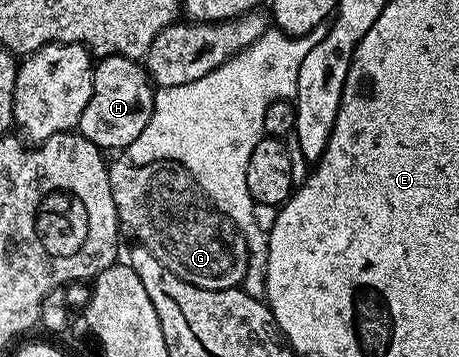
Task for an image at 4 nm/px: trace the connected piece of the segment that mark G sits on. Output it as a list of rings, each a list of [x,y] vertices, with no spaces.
[[[125,158],[109,165],[112,198],[118,211],[118,222],[135,236],[139,245],[145,246],[168,270],[172,270],[184,282],[200,286],[204,290],[228,290],[241,285],[248,270],[248,246],[226,216],[221,216],[214,205],[199,190],[190,171],[182,164],[171,164],[169,160],[157,160],[151,164],[131,164]]]

